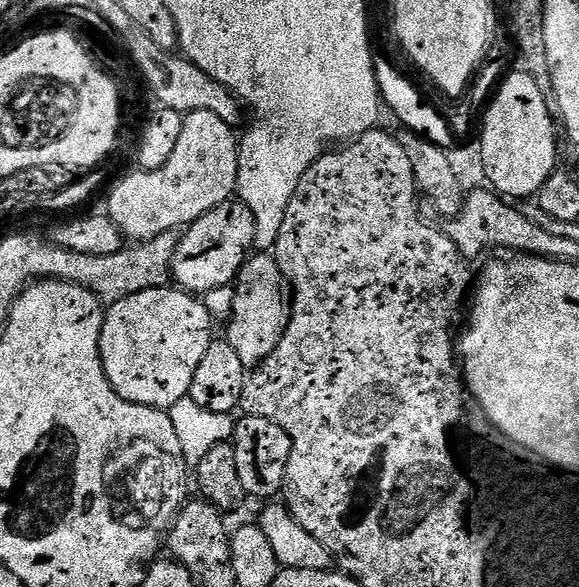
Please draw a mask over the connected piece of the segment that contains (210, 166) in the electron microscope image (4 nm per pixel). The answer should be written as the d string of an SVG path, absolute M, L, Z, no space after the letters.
M210 111L187 114L182 123L182 135L178 135L178 144L174 146L174 155L166 159L163 167L151 171L135 171L113 187L112 194L108 197L106 213L124 237L139 243L154 239L154 235L162 235L162 231L183 230L193 225L206 211L218 207L218 203L229 200L236 191L240 154L237 134L232 133L235 133L233 126L222 123L222 119L218 119L218 115L213 115Z

